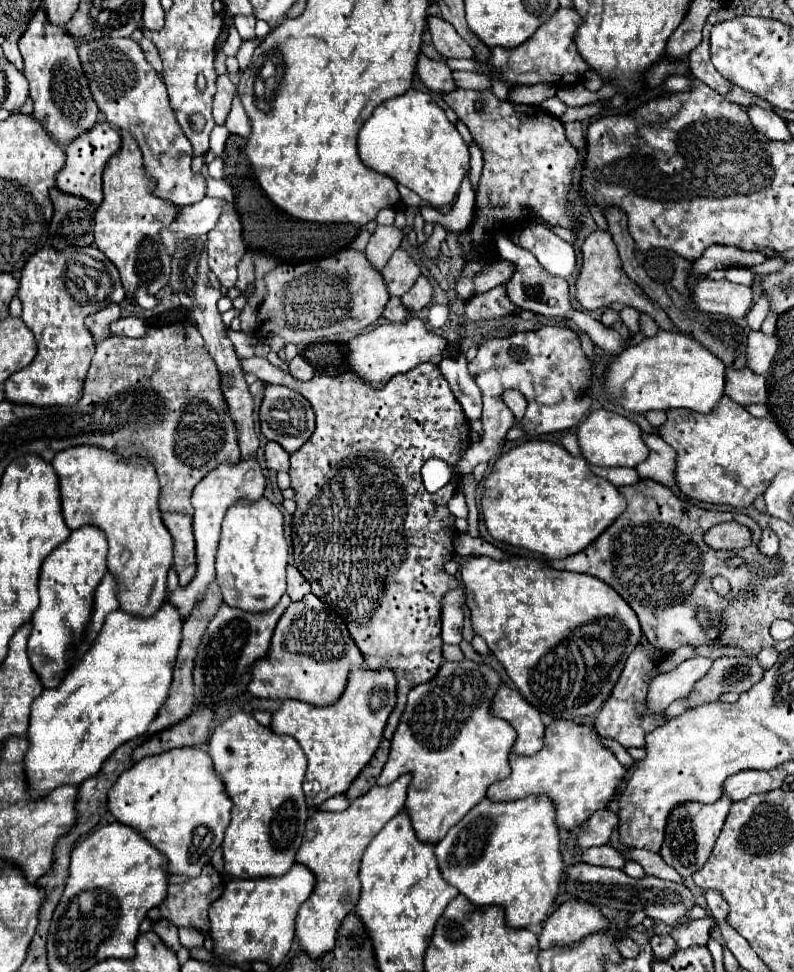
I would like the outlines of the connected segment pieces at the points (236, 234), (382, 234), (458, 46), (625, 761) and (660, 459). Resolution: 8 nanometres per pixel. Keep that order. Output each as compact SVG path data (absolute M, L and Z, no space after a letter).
M226 203L216 227L208 233L208 267L222 287L234 287L236 265L246 253L242 225L232 203Z
M378 225L376 233L370 237L368 247L366 247L366 259L370 261L370 265L376 271L382 271L386 267L392 253L400 247L402 237L404 237L402 231L396 229L394 225L390 225L390 227Z
M428 17L428 31L432 35L432 45L436 47L436 51L442 57L446 57L446 59L450 59L450 57L472 59L474 57L472 47L442 17Z
M602 738L601 743L603 746L610 749L614 753L614 755L622 765L632 766L634 765L634 763L636 763L636 761L627 752L627 749L622 747L622 745L620 745L617 741Z
M642 433L642 439L644 439L646 447L650 449L650 455L644 463L640 463L636 467L640 477L660 481L666 487L676 485L672 479L672 463L674 463L672 447L668 447L668 443L664 443L662 439L652 439L652 435L646 435L646 433Z

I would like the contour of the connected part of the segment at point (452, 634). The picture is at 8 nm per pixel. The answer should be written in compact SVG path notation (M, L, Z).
M452 589L442 597L442 641L448 645L458 645L462 641L464 627L464 591Z

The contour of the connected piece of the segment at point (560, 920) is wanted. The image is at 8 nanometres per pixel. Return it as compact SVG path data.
M566 901L562 903L544 923L538 937L540 949L550 949L554 945L570 945L588 935L602 933L608 927L608 919L596 905Z

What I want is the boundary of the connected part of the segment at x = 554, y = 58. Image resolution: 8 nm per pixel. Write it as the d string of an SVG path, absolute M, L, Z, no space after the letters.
M560 7L546 23L538 27L538 31L526 43L514 49L504 49L504 47L492 49L490 61L478 63L476 71L492 79L492 91L500 100L508 99L510 85L536 85L536 83L550 83L554 87L570 85L590 69L584 63L584 59L580 59L576 45L572 43L572 35L578 25L580 25L580 15L574 9Z

